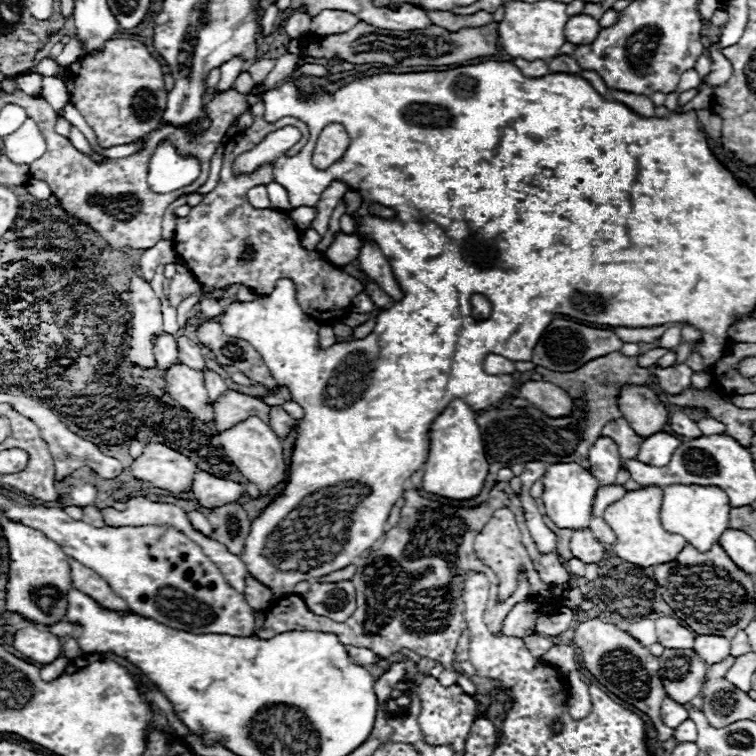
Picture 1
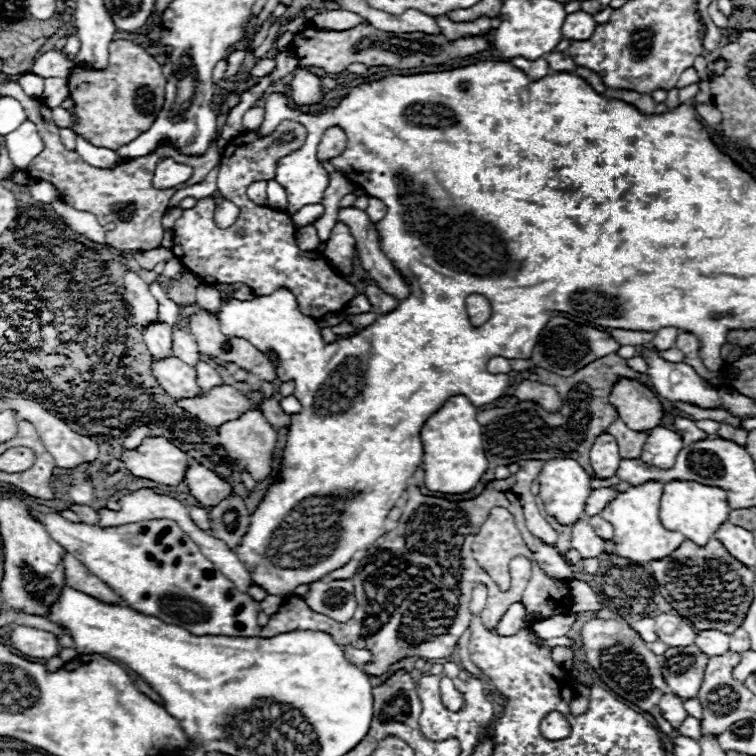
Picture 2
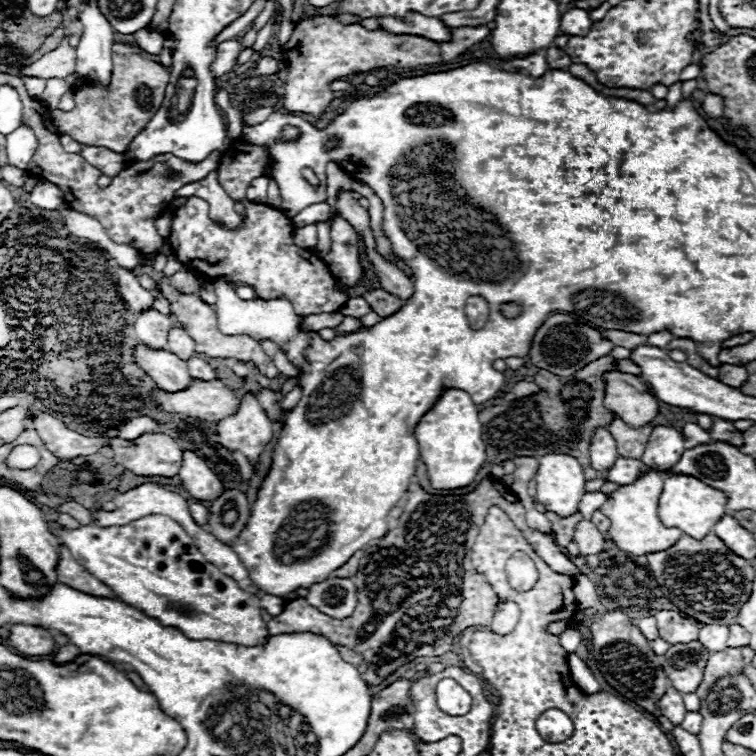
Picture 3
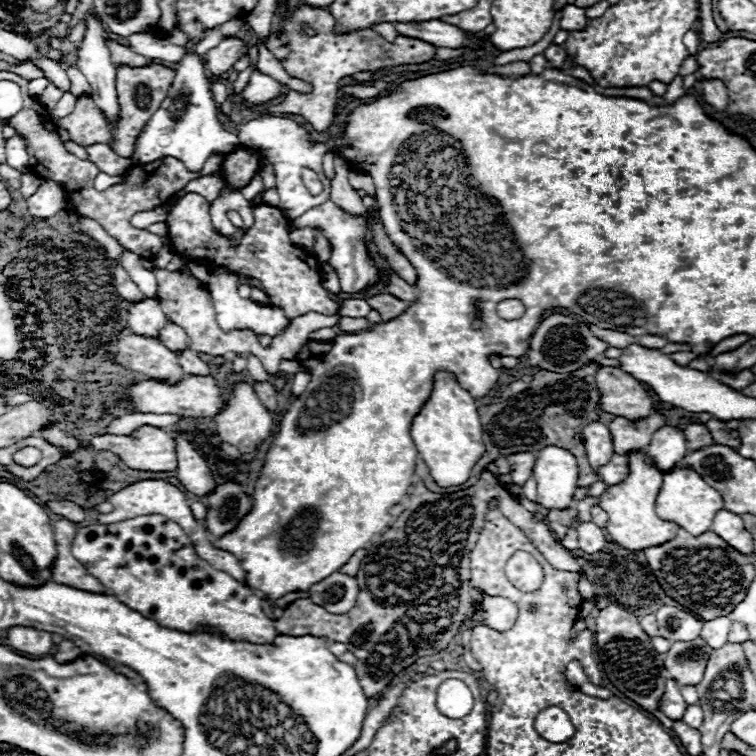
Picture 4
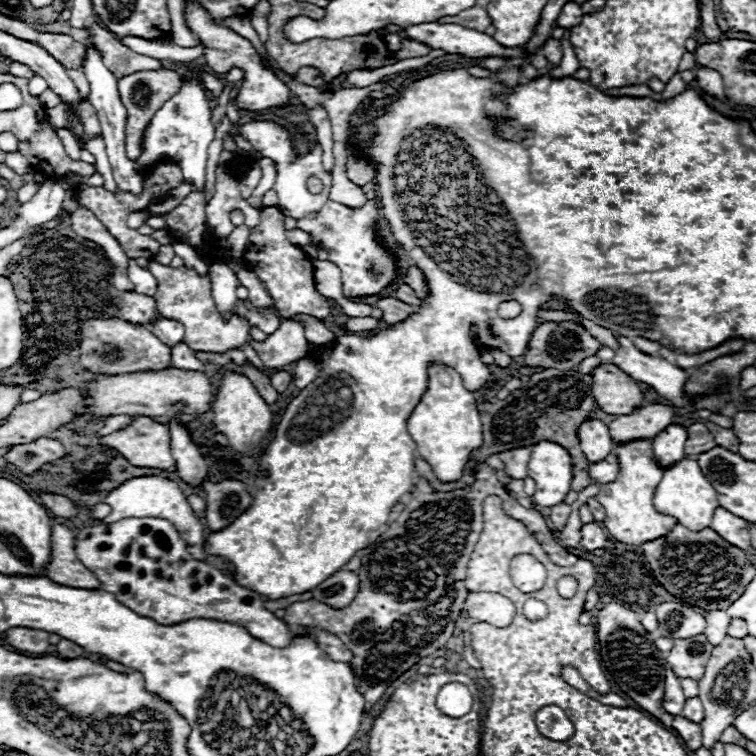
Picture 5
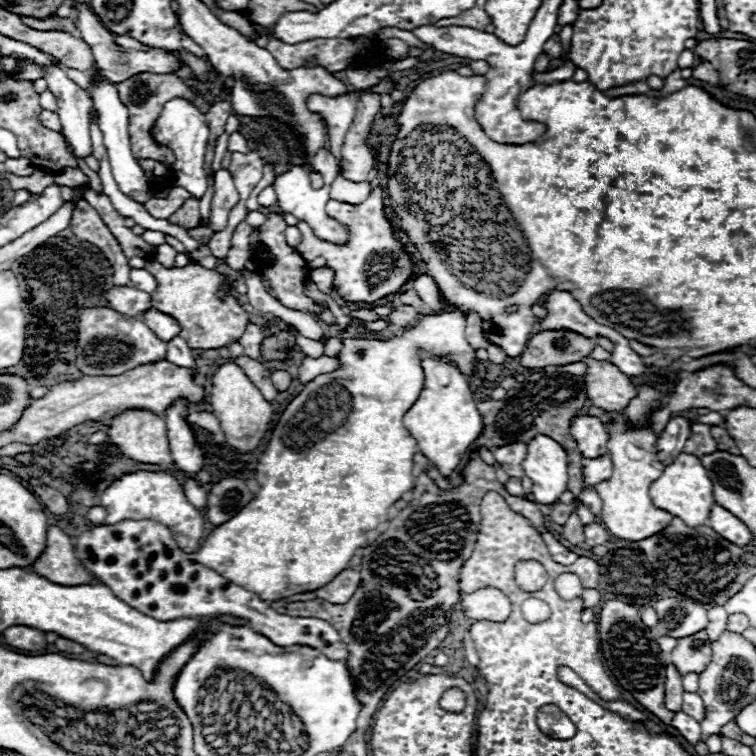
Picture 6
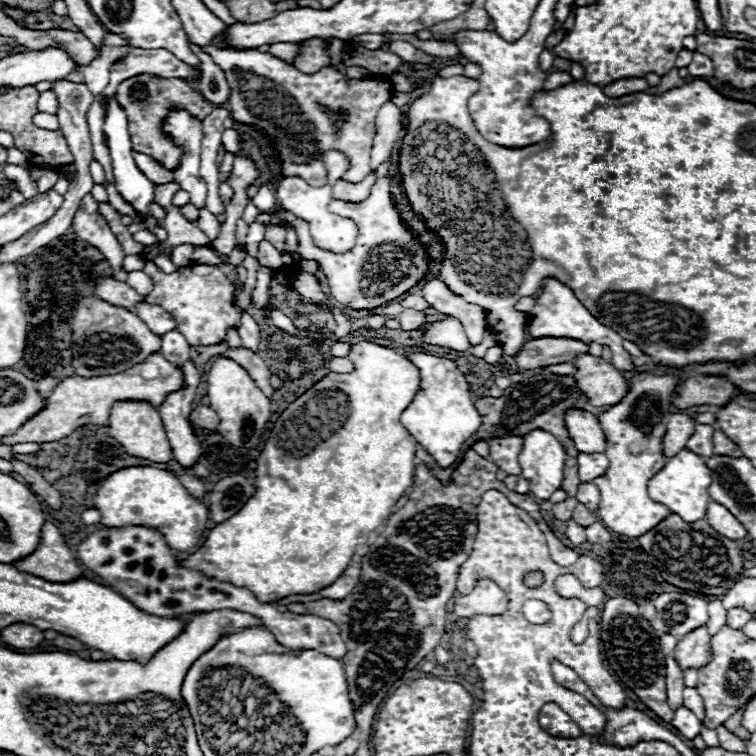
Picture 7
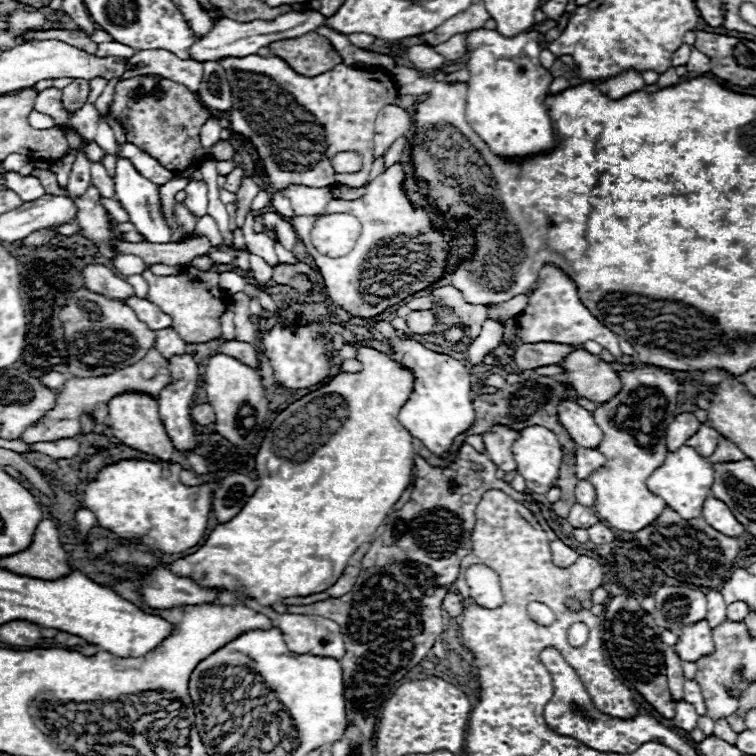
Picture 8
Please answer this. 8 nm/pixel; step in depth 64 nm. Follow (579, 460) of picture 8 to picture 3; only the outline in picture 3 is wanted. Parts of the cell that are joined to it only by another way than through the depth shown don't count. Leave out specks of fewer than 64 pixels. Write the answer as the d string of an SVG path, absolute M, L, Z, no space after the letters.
M618 456L614 468L608 470L606 478L610 482L618 482L618 484L632 484L640 476L644 476L648 470L650 470L650 466L646 466L642 460L632 460L632 458Z

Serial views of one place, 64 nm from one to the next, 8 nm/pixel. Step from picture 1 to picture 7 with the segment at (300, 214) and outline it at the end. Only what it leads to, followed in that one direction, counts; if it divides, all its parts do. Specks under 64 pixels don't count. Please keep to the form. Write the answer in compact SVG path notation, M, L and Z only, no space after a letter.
M388 176L376 180L366 200L356 202L356 204L330 200L328 210L338 216L350 218L358 226L356 244L352 250L344 254L334 254L334 252L318 248L310 236L306 220L296 218L292 226L296 228L296 234L298 234L296 252L300 252L300 258L314 258L320 262L322 272L326 274L326 280L330 286L330 296L336 302L356 308L356 310L362 310L362 308L370 310L392 298L402 296L404 292L408 292L408 288L412 288L418 280L424 278L426 268L430 264L426 248L412 240L410 230L404 226L400 214L394 210L394 202L388 190Z

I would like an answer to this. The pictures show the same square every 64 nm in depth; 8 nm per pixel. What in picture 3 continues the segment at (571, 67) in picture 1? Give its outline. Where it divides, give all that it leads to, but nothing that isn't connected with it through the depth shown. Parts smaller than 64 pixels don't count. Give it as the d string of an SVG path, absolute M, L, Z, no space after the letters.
M548 48L548 52L544 56L546 56L550 68L554 68L554 70L560 70L560 68L564 70L564 68L568 68L572 64L572 60L560 48Z

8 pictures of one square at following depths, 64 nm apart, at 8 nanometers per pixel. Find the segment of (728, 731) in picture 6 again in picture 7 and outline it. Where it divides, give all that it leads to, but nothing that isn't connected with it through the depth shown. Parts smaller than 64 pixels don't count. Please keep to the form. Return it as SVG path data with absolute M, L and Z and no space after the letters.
M740 708L740 712L736 712L736 716L730 716L730 718L724 722L726 730L730 730L730 732L732 732L734 736L738 736L740 740L744 740L744 728L742 728L742 724L740 724L742 712L744 712L744 708Z

